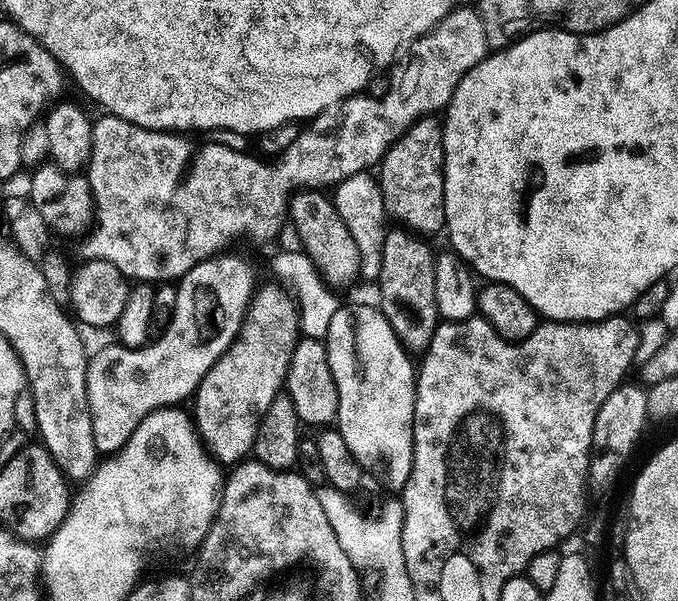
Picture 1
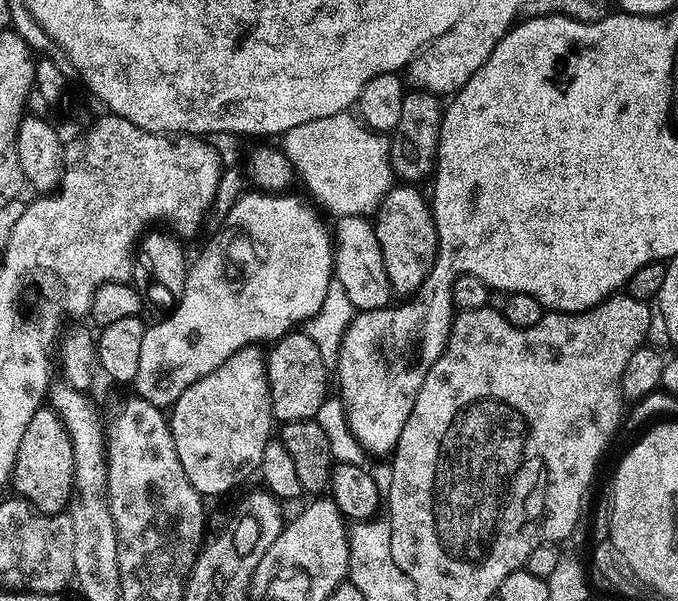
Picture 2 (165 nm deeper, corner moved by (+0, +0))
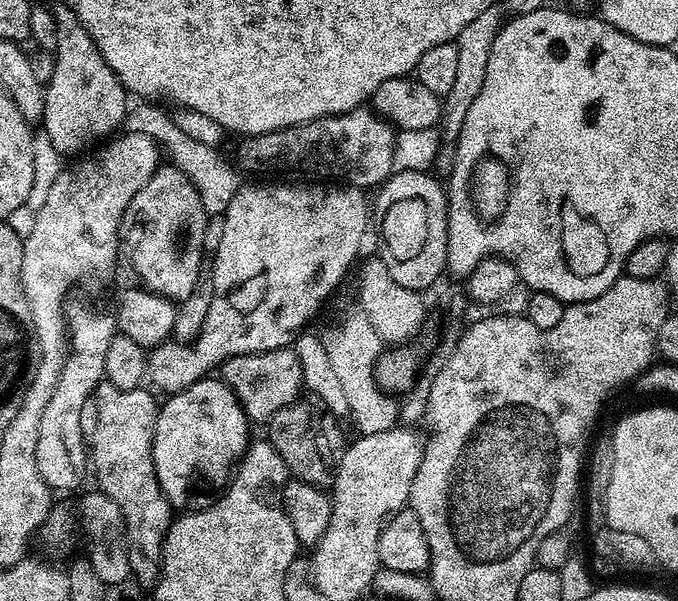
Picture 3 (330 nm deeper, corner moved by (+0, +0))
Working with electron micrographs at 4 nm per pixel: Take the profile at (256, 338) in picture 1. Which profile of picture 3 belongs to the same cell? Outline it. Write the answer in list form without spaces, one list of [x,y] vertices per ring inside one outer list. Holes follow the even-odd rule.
[[[212,379],[199,380],[181,392],[171,393],[165,399],[168,401],[159,405],[156,414],[152,443],[154,470],[162,494],[176,510],[189,507],[188,499],[196,480],[223,485],[233,475],[240,457],[248,451],[248,416],[234,390],[230,390],[223,379]]]

